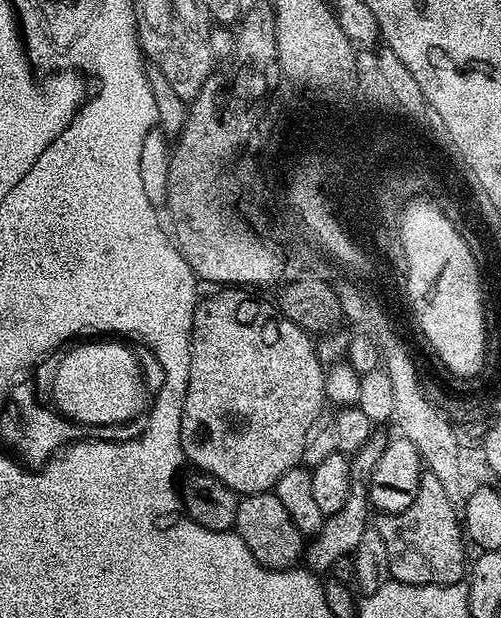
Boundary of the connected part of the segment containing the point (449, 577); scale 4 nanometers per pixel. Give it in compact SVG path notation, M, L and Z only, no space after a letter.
M427 471L423 475L416 498L408 510L382 514L377 518L376 530L380 538L384 538L384 546L388 546L393 579L401 584L456 584L467 575L467 545L464 543L460 512L448 500L434 472Z

